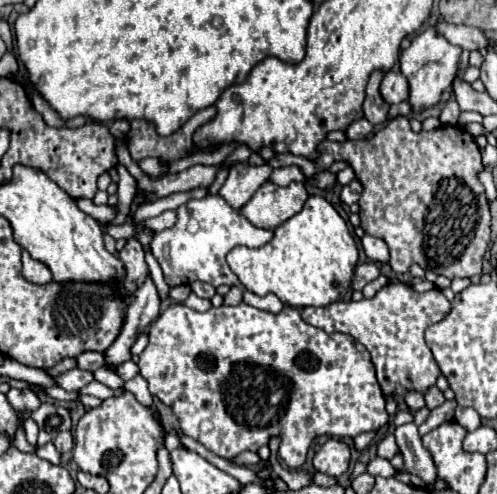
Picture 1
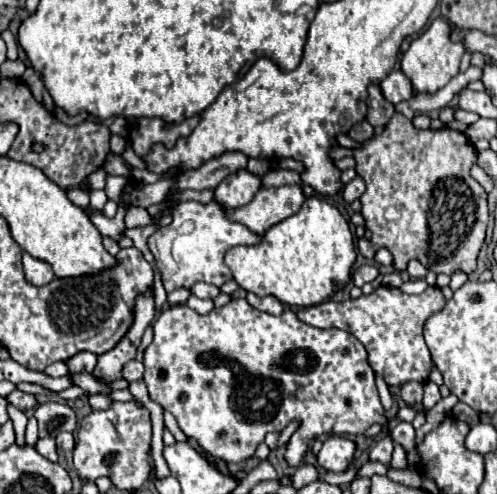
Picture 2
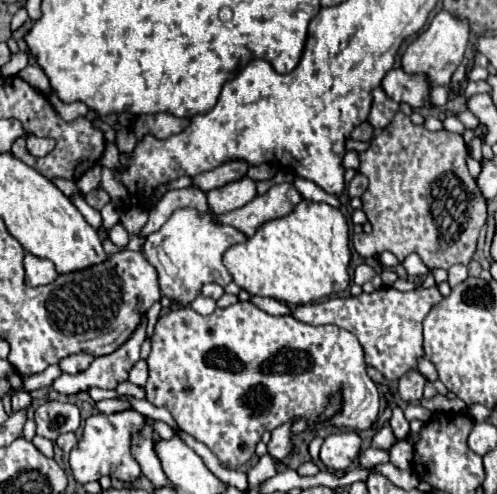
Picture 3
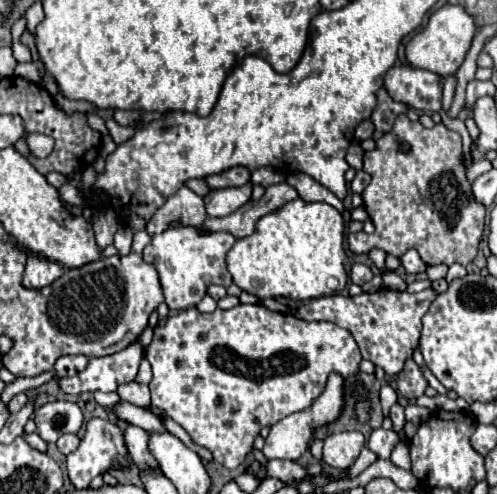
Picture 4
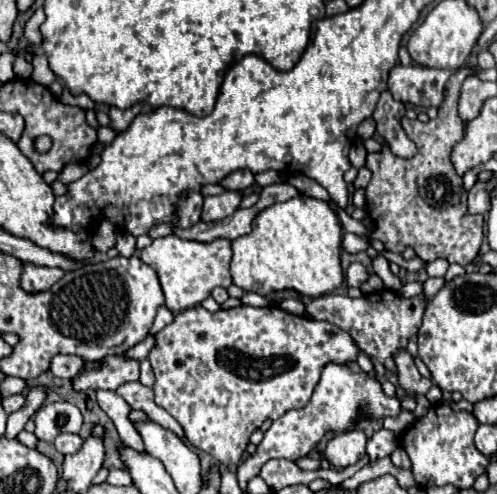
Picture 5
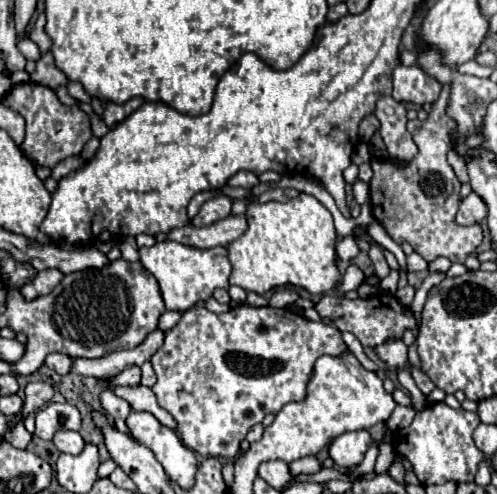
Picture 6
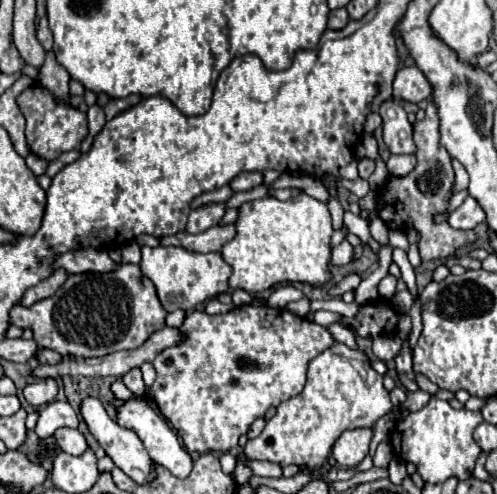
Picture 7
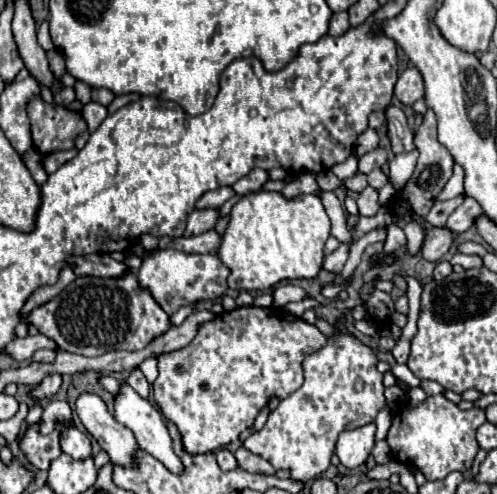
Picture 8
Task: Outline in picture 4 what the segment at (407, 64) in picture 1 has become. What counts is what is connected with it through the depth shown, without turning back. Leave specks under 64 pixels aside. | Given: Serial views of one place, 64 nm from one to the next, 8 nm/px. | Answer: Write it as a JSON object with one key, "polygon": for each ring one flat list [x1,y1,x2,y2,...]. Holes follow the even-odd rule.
{"polygon":[[444,4,442,8,434,10,428,18,428,24,418,30,410,42,406,44,406,58,408,64,414,68,424,68,430,72,440,72,440,76,450,76,460,68,464,62,464,56,472,44,472,38,476,34,478,26,474,24,474,18,458,4]]}

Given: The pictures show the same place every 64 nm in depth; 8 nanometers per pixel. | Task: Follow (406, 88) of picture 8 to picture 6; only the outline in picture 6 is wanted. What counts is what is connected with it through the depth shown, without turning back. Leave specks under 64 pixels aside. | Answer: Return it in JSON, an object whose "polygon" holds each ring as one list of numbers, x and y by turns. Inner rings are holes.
{"polygon":[[396,66,394,70,394,92,392,98,398,102,432,104,440,94,440,82,432,80,420,66]]}

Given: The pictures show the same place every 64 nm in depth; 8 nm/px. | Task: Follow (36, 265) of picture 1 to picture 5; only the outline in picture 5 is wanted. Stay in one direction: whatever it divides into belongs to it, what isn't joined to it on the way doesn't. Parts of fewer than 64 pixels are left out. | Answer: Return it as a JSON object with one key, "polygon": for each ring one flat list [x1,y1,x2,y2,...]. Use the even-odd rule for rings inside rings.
{"polygon":[[26,264,22,270,20,286,28,294,44,292,50,290,52,284,56,284,62,276,64,272,60,272,60,268,32,268,32,264]]}

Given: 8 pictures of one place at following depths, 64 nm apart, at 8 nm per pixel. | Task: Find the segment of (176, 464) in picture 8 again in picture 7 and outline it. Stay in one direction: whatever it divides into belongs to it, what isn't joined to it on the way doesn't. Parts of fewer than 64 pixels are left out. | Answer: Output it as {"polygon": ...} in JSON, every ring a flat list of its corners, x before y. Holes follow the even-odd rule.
{"polygon":[[132,396,130,400,124,400,124,404,118,408,118,420,116,420,120,426,124,428,130,428,138,434,138,438,142,440,144,448,148,450,150,458,158,464,162,464,164,468,168,468,176,478,186,478,188,472,192,470,192,458,190,454,182,448,178,436,174,430,170,430,168,422,164,418,160,418,160,414,148,406,148,402,144,398,138,398,138,396]]}

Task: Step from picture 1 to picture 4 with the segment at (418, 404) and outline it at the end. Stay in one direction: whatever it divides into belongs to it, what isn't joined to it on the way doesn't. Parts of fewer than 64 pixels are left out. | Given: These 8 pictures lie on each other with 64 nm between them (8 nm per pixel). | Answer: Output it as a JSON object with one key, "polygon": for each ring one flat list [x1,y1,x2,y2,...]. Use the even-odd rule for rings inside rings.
{"polygon":[[408,358,408,360,404,362,402,372,398,374,398,392,412,402,414,398,422,396,426,388,428,388,428,382,426,382,426,378,422,376,418,364,416,364,412,358]]}

